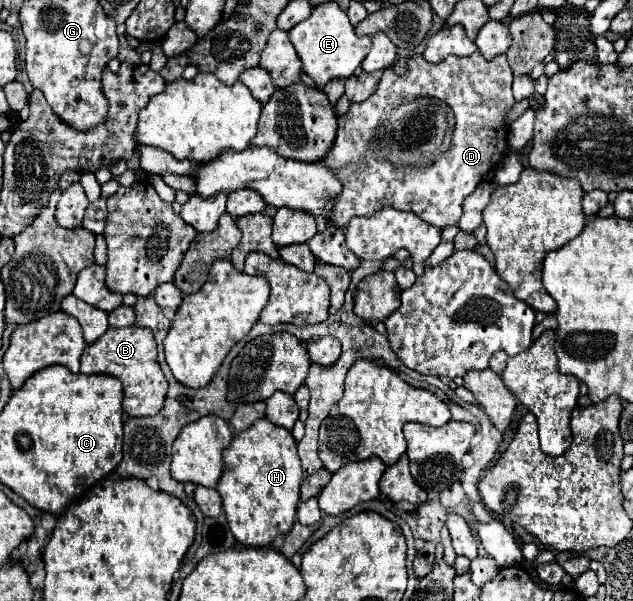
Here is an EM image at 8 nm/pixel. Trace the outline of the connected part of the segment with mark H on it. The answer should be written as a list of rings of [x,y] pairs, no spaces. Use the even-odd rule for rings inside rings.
[[[267,418],[257,420],[253,428],[237,432],[223,452],[225,470],[217,482],[217,492],[223,500],[223,510],[229,528],[239,544],[243,546],[269,546],[277,534],[287,534],[295,522],[295,512],[299,506],[299,486],[303,480],[301,462],[297,456],[297,444],[289,430],[269,422]]]

